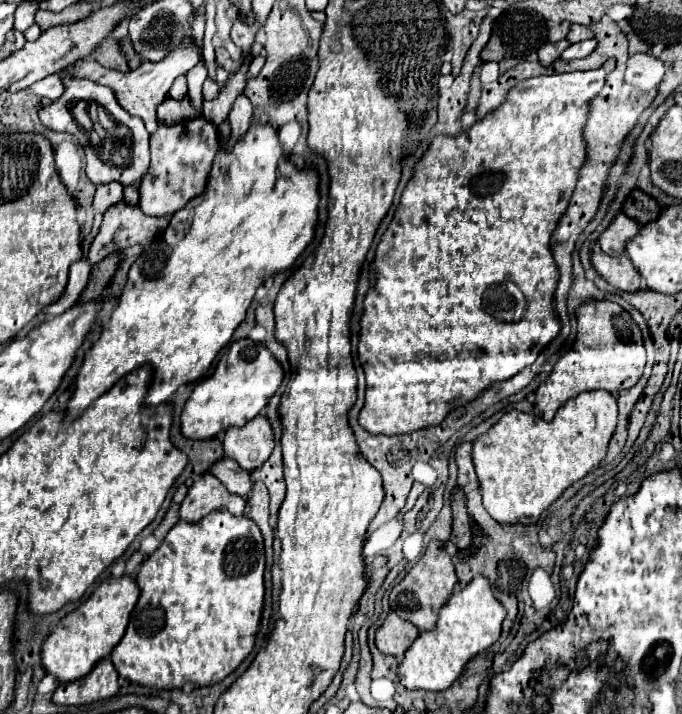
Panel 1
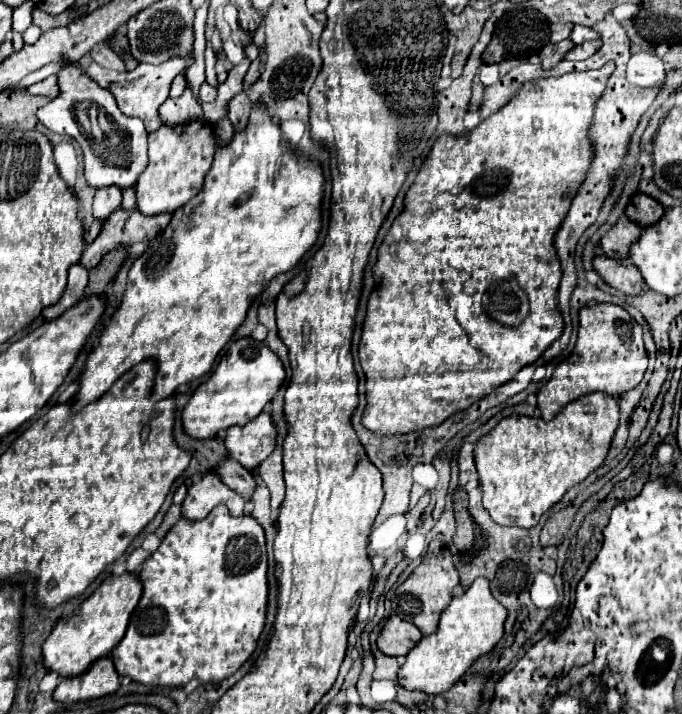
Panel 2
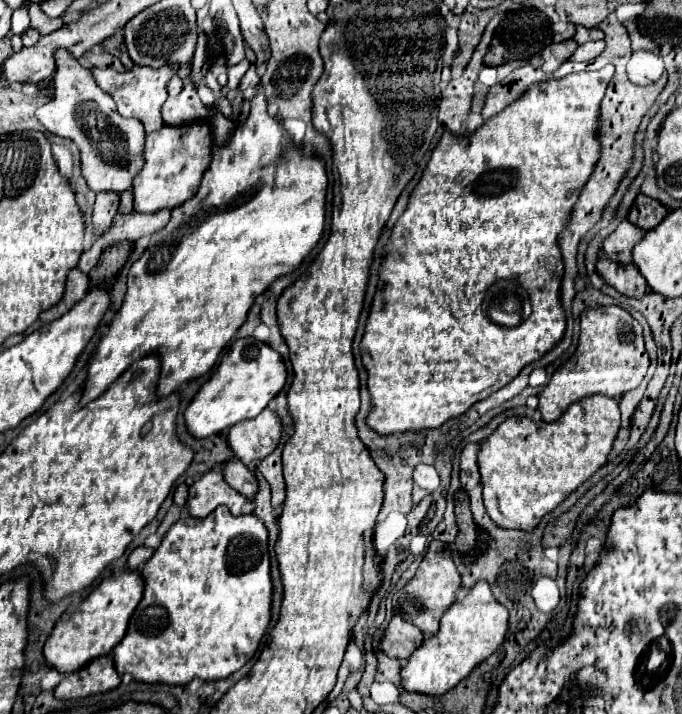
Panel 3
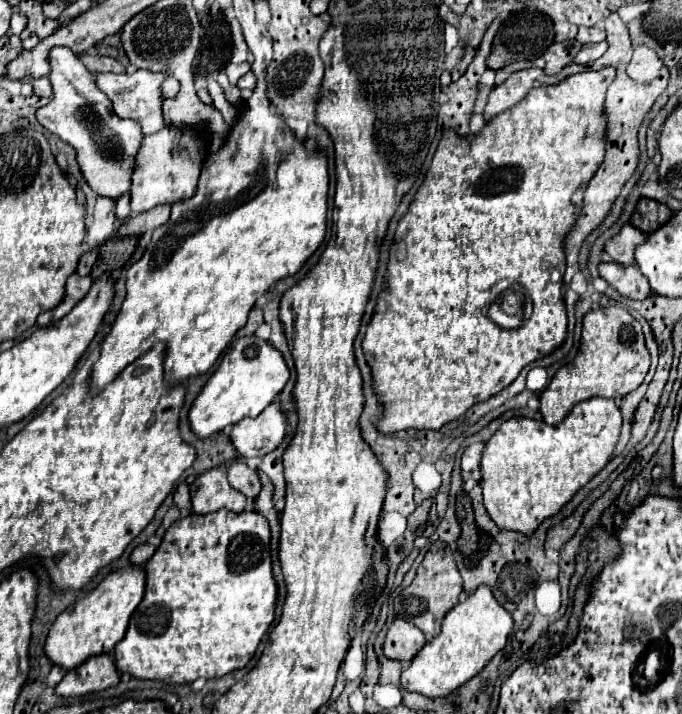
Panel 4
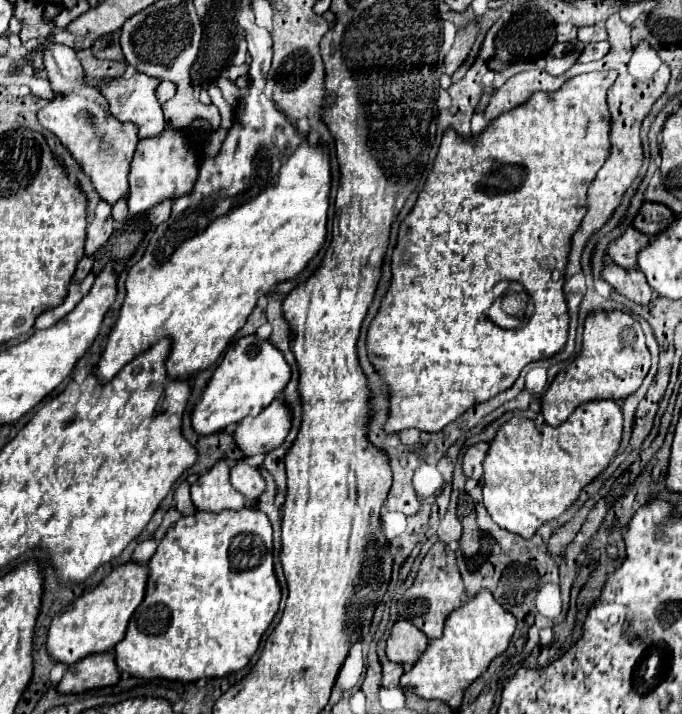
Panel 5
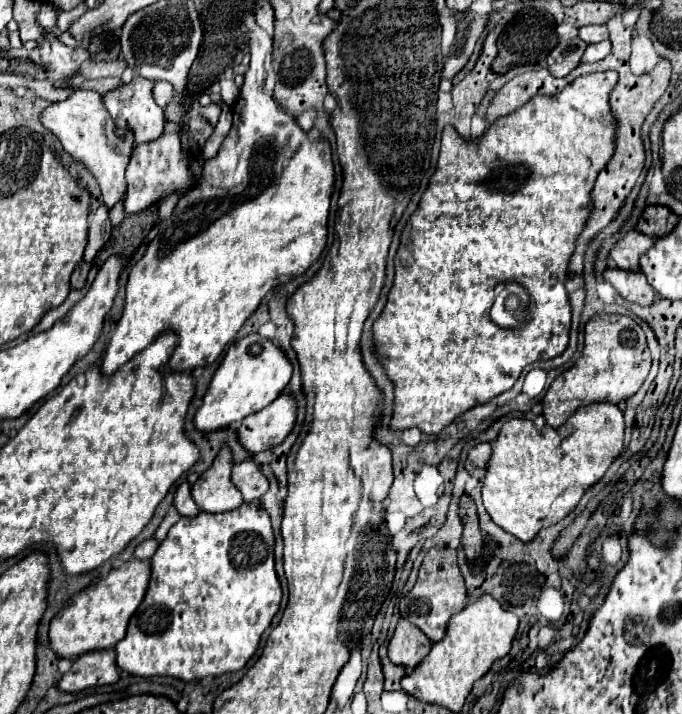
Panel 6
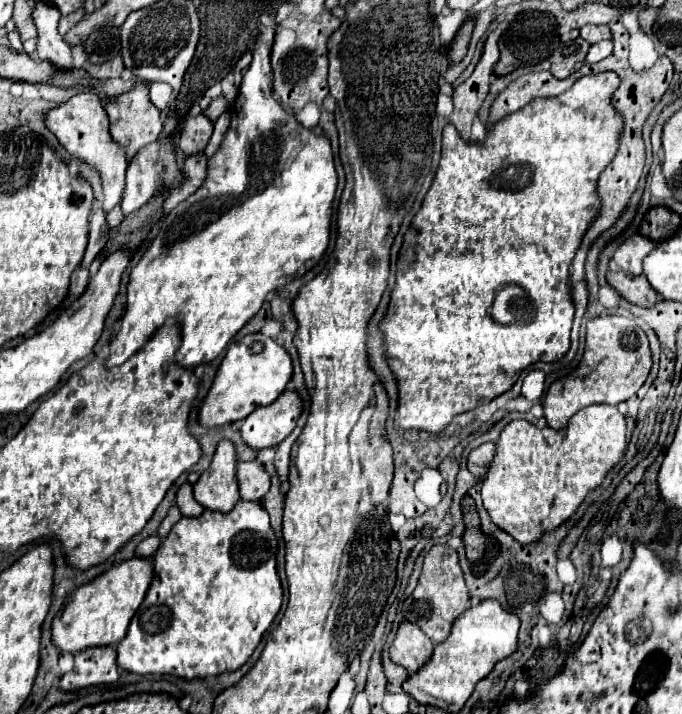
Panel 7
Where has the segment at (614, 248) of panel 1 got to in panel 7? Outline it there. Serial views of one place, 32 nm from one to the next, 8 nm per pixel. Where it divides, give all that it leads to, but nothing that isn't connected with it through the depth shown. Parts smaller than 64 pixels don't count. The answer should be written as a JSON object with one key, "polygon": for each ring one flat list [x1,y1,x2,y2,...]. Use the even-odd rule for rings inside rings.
{"polygon":[[632,234,628,236,612,254,614,262,624,270,624,272,632,272,632,274,642,274,642,260,644,256,656,246,654,240,642,236,642,234]]}

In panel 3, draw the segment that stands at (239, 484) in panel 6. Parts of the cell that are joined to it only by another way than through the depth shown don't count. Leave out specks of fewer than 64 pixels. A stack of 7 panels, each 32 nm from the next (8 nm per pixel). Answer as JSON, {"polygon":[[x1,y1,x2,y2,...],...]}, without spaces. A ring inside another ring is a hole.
{"polygon":[[240,460,224,462,222,476,228,482,228,486,232,486,236,492,240,492,246,500,252,500,252,496,256,494,256,488,258,488,256,474,254,474,254,470,240,464]]}

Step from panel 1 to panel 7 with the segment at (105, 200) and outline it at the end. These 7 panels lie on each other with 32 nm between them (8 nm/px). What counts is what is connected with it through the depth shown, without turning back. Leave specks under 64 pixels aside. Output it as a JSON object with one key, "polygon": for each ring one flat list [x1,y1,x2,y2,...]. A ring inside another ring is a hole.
{"polygon":[[96,210,94,218,90,220,90,240,88,240,88,246,86,246,84,260,82,260,82,268,90,268,92,260,96,258,96,254,106,246,108,232,110,232,110,226,106,222,106,212,104,210]]}

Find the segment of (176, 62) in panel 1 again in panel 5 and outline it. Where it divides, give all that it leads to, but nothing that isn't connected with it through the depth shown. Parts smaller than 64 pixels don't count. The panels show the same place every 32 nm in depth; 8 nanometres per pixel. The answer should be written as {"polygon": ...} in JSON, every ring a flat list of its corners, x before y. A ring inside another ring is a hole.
{"polygon":[[136,72,130,78,124,78,124,76,118,76,118,78,102,78,100,90,104,92,104,96,106,96,108,104,110,104,112,116,116,116,122,122,126,122,126,120,136,122,140,126,140,138,146,138,146,136,154,136,154,134,162,132,164,126,166,126,166,120,164,120,160,102,156,98,156,88,158,88,160,82,162,82,160,78,148,76,144,72]]}

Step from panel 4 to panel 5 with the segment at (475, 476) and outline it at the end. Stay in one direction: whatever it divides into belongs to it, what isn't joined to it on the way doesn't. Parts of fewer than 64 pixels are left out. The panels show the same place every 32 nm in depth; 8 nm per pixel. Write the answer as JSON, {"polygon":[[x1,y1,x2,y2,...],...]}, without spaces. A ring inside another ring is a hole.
{"polygon":[[478,442,478,444,472,444,464,452,462,470,464,470,466,478,474,478,474,480,482,478,482,460,484,460,484,452,486,450,488,450,488,444,486,442]]}

